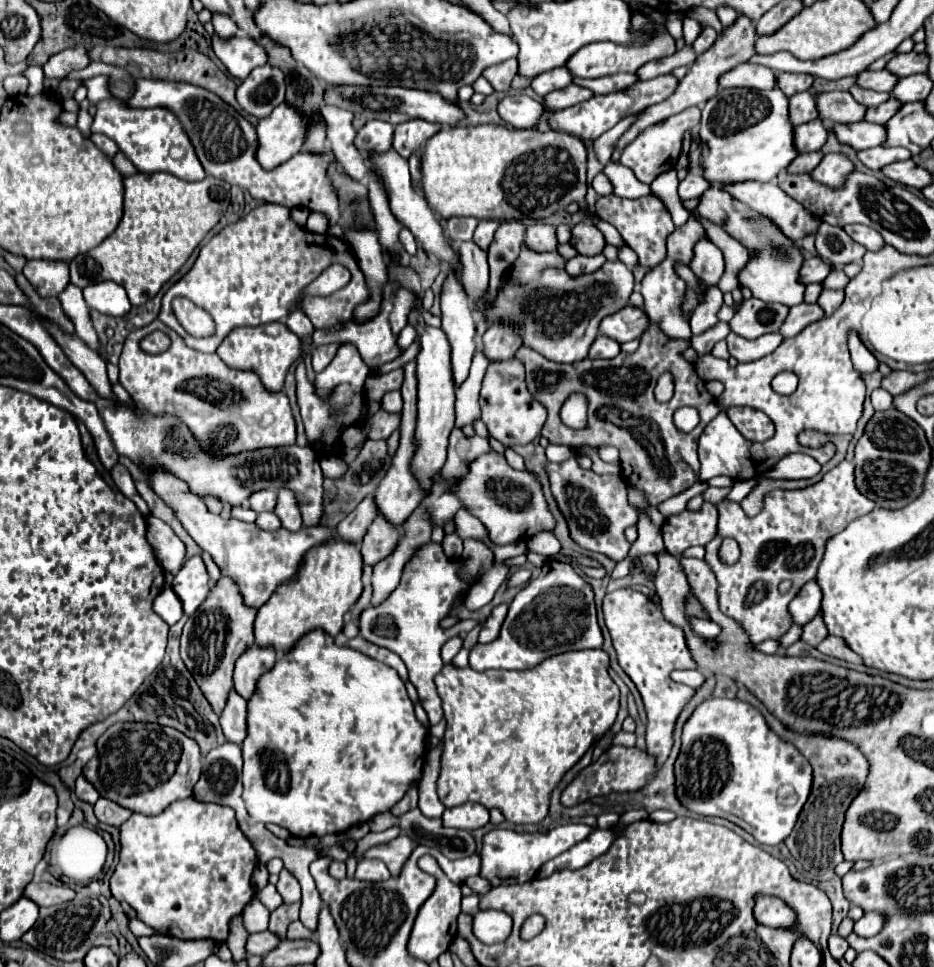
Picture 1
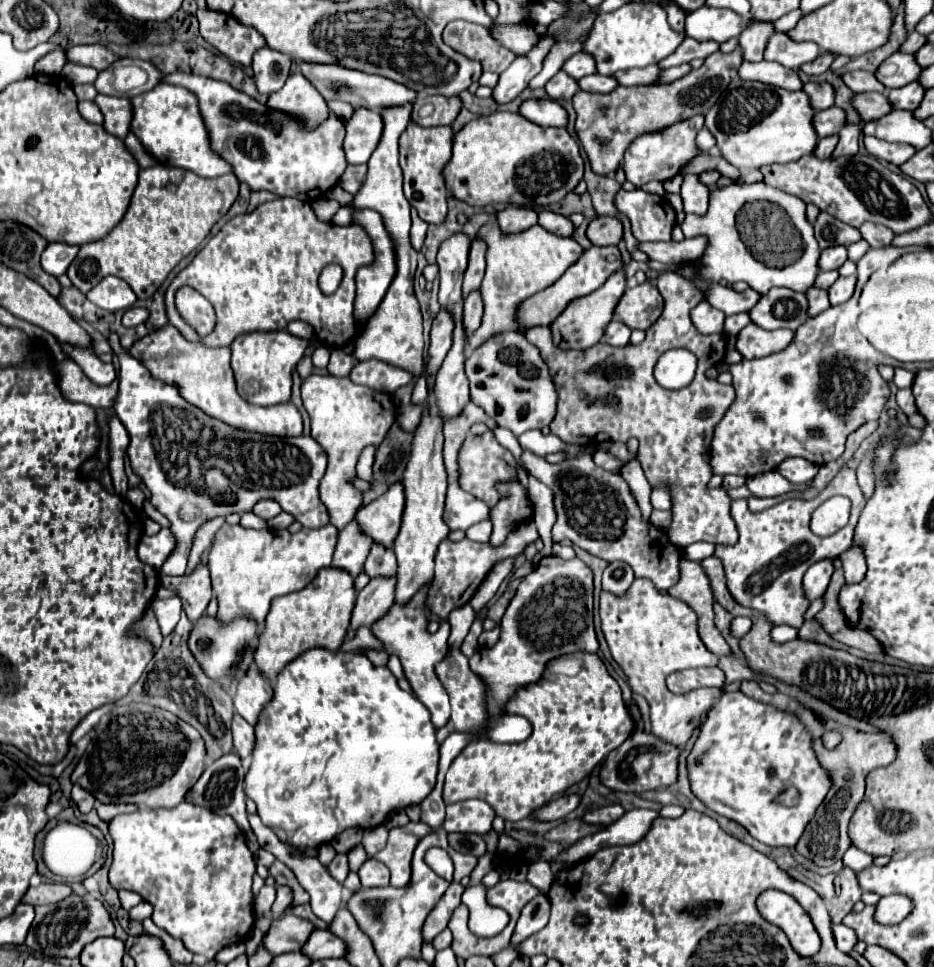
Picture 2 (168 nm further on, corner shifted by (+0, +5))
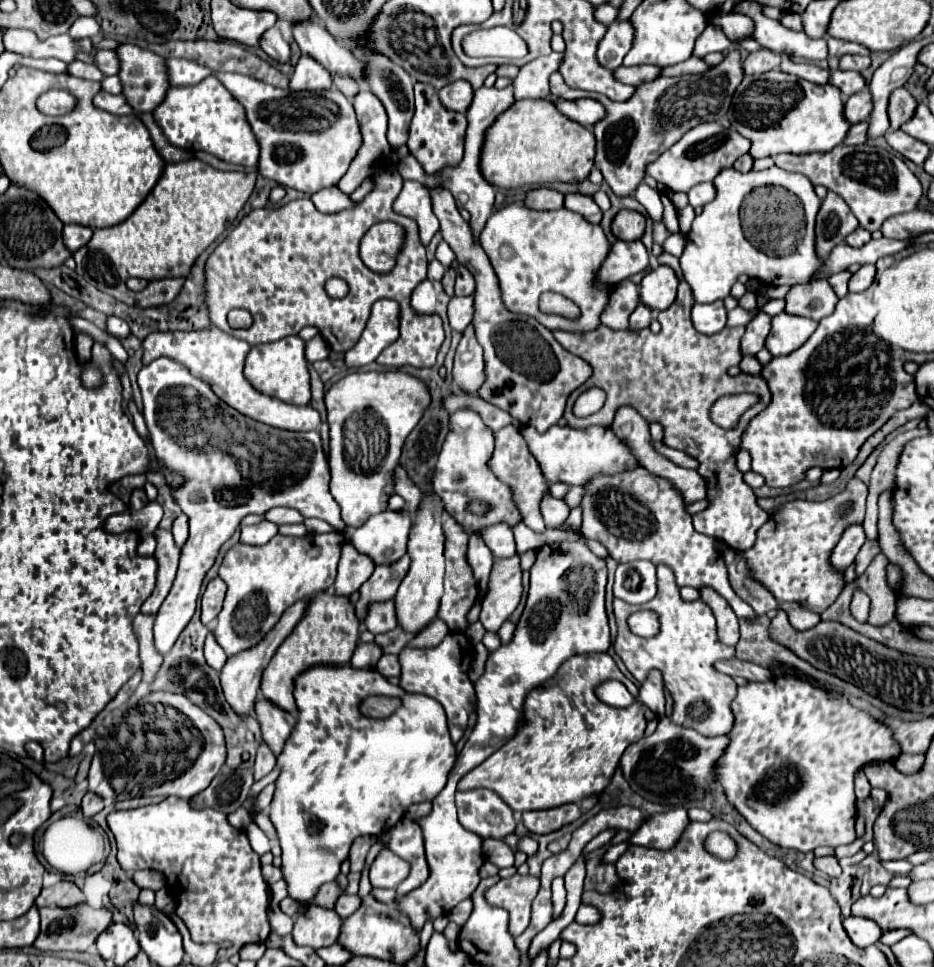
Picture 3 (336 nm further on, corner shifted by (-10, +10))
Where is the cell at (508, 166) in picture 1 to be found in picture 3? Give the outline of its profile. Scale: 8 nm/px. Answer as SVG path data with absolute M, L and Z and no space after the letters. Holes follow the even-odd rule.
M522 99L500 113L486 129L480 173L482 177L502 189L516 189L524 185L544 183L580 183L594 165L594 135L590 129L564 117L554 103L542 99Z

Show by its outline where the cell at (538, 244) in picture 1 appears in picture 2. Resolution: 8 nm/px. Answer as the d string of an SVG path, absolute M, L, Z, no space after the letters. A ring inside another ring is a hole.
M544 210L544 212L540 212L538 222L540 222L546 230L552 230L552 232L558 234L558 236L570 236L570 234L574 232L574 224L570 222L570 218L568 218L568 216L562 216L562 214L558 214L558 212Z

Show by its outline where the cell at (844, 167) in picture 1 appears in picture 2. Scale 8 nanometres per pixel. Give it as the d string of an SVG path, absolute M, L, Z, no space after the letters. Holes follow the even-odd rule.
M860 120L858 124L848 124L842 132L840 132L840 142L834 150L834 156L842 156L842 154L856 154L858 152L858 138L862 136L862 128L864 128L864 120Z

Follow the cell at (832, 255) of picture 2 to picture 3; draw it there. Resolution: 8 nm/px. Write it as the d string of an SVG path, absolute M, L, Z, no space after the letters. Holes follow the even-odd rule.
M858 227L858 229L856 229L854 233L850 233L844 241L846 241L846 245L850 245L850 247L858 249L858 247L866 245L866 241L870 241L870 231L866 231L866 229Z

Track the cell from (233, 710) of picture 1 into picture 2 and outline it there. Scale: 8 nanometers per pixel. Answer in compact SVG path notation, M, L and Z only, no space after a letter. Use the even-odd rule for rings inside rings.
M236 714L234 722L232 722L232 734L234 734L234 748L236 748L238 756L244 762L248 762L252 756L252 750L254 750L254 742L256 742L254 728L248 722L244 722L244 718L240 718Z

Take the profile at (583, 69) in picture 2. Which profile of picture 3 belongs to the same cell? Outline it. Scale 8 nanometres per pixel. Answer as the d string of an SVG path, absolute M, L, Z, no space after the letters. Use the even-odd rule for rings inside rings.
M630 21L612 23L608 27L608 31L602 37L602 41L598 43L598 51L596 51L596 57L602 63L602 67L616 69L622 65L624 55L630 51L632 35L634 35L634 29L630 29Z

